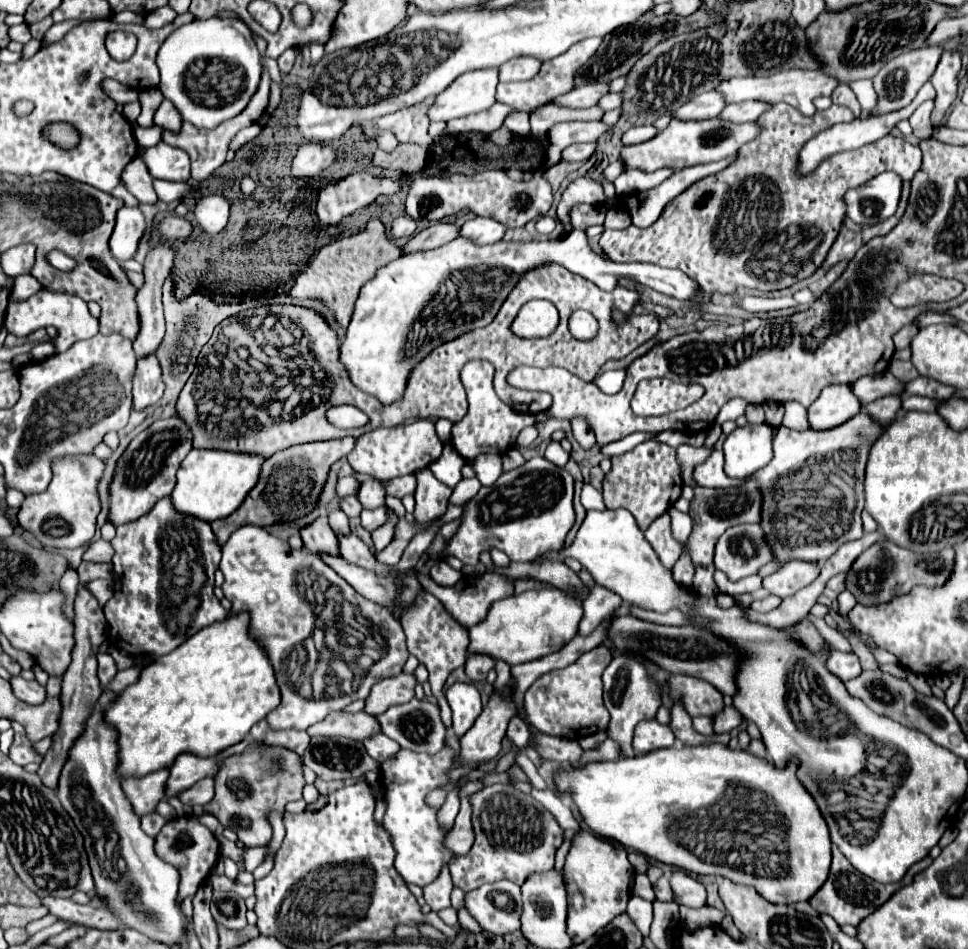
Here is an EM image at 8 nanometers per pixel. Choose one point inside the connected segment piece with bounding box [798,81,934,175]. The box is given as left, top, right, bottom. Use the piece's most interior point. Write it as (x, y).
(843, 136)

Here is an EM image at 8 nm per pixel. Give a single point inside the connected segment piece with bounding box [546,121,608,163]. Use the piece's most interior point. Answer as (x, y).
(561, 135)

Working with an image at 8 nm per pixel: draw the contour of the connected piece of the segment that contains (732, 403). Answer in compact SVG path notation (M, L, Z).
M730 399L722 409L720 413L716 415L716 421L718 425L722 425L724 421L736 421L742 413L744 413L744 407L746 407L746 401L744 399Z

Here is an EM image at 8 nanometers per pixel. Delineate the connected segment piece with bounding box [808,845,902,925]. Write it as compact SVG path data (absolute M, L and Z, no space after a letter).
M832 845L832 867L830 867L830 875L826 879L826 883L810 897L810 905L820 911L820 913L828 913L830 917L834 917L834 921L838 925L858 925L858 921L862 921L862 917L870 915L872 911L876 911L882 903L886 903L890 899L890 895L900 889L902 885L898 883L888 883L888 885L882 885L882 883L876 883L876 881L870 881L870 877L858 873L848 861L846 857L838 851L836 845Z

